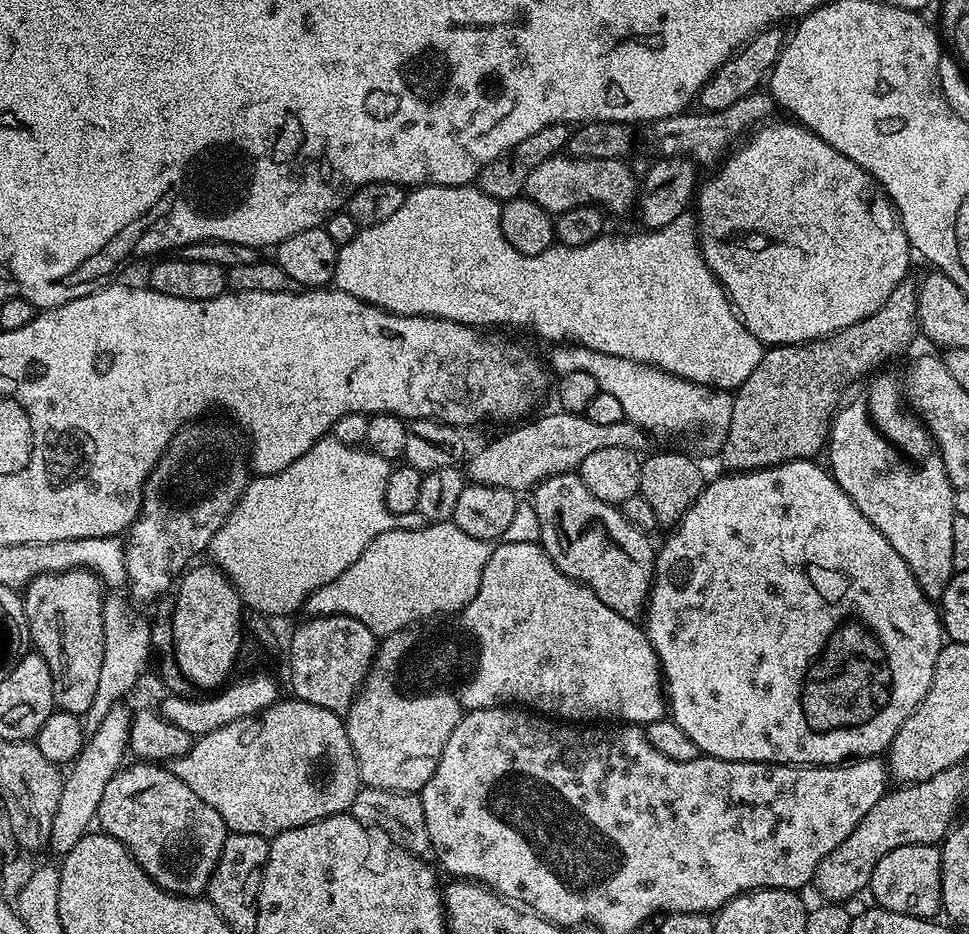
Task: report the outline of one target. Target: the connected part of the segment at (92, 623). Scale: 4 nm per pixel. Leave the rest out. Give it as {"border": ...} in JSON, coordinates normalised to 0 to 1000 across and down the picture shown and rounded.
{"border":[[[99,621],[99,634],[74,638],[74,647],[54,647],[54,638],[45,642],[37,668],[29,668],[30,686],[36,697],[49,707],[56,728],[58,758],[82,767],[90,766],[100,742],[105,704],[108,703],[107,626]]]}

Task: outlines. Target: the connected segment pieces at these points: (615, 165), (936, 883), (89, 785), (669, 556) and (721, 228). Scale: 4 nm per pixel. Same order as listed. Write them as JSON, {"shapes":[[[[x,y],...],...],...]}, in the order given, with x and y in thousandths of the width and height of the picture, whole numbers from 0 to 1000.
{"shapes":[[[[585,165],[569,167],[554,178],[543,191],[543,199],[540,209],[546,210],[555,221],[559,221],[568,228],[583,227],[589,223],[595,223],[602,218],[614,218],[628,228],[644,227],[648,222],[655,219],[658,214],[658,193],[652,190],[652,184],[647,180],[644,171],[598,171]]],[[[940,904],[918,910],[902,927],[898,956],[905,969],[920,976],[936,981],[965,982],[971,975],[970,954],[972,931],[970,930],[970,908],[964,904]]],[[[119,758],[110,762],[109,769],[105,771],[99,781],[96,781],[91,793],[88,793],[78,814],[71,821],[72,829],[67,830],[64,851],[60,857],[60,865],[56,872],[56,880],[53,882],[53,897],[51,909],[55,909],[60,916],[65,916],[90,894],[92,887],[98,879],[105,849],[116,832],[129,817],[133,804],[133,777],[135,775],[135,763]]],[[[841,491],[816,493],[810,497],[804,497],[798,501],[784,501],[781,505],[757,505],[746,507],[739,515],[728,517],[722,524],[722,532],[711,542],[708,550],[702,554],[700,560],[692,566],[689,579],[680,584],[677,592],[677,610],[673,618],[673,632],[669,639],[667,652],[667,676],[669,686],[675,692],[677,703],[681,706],[683,731],[687,738],[687,749],[691,755],[691,770],[695,771],[712,790],[716,790],[716,799],[720,799],[723,806],[735,809],[739,814],[769,814],[770,816],[786,816],[787,818],[815,818],[818,820],[862,820],[878,815],[880,812],[904,812],[915,806],[921,797],[923,786],[939,769],[939,764],[956,747],[956,739],[960,739],[960,730],[964,726],[964,709],[968,709],[968,700],[976,688],[976,682],[972,671],[972,665],[967,648],[956,640],[956,636],[947,627],[939,606],[931,602],[927,589],[910,576],[908,569],[897,559],[894,554],[881,542],[881,537],[875,530],[863,519],[863,514],[853,500],[842,498]]],[[[825,131],[797,132],[785,132],[763,155],[765,158],[761,163],[752,162],[746,175],[738,181],[740,184],[728,197],[725,194],[721,198],[716,210],[716,223],[722,226],[720,256],[729,285],[739,294],[740,302],[747,307],[755,329],[760,331],[764,342],[774,353],[774,358],[781,360],[785,368],[789,370],[830,368],[834,364],[845,364],[847,360],[857,360],[873,349],[881,349],[881,345],[902,336],[902,332],[911,328],[918,319],[918,310],[923,310],[923,306],[927,306],[927,302],[931,302],[938,294],[939,262],[937,253],[929,240],[929,232],[925,230],[925,225],[921,221],[921,215],[912,209],[912,202],[901,193],[898,185],[886,180],[877,169],[873,169],[873,165],[861,161],[861,156],[857,156],[837,137],[831,137]]]]}

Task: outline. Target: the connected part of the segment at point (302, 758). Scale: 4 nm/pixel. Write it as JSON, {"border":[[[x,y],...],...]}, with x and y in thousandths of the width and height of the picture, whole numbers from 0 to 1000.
{"border":[[[290,748],[288,752],[279,755],[275,761],[267,762],[265,767],[255,767],[246,773],[237,773],[217,786],[205,789],[199,796],[196,804],[188,807],[188,812],[172,815],[173,825],[179,827],[184,833],[188,833],[188,837],[192,837],[192,842],[196,842],[196,846],[200,846],[200,850],[204,850],[204,854],[208,854],[208,859],[213,859],[213,863],[221,863],[221,867],[225,867],[225,872],[229,876],[229,880],[235,885],[236,892],[266,893],[267,895],[280,897],[291,893],[295,889],[303,889],[316,884],[320,880],[328,880],[337,874],[349,874],[358,870],[362,866],[365,854],[372,849],[374,840],[372,838],[369,816],[359,789],[359,776],[353,770],[352,763],[342,762],[332,756],[324,756],[315,749],[296,748]]]}

